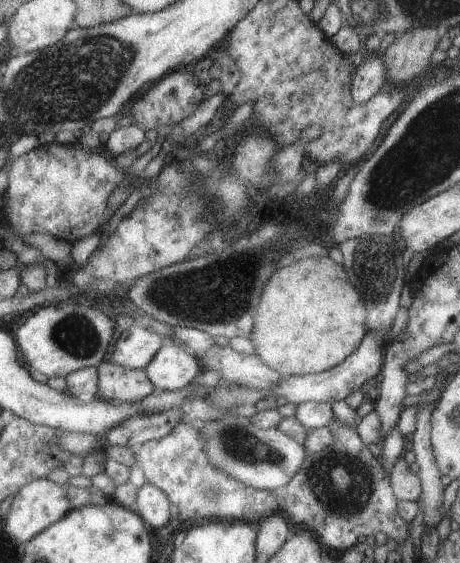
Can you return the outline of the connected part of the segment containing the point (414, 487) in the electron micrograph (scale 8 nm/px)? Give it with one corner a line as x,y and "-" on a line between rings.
397,458
389,471
389,482
396,499
416,502
421,496
419,477
413,473
404,458

